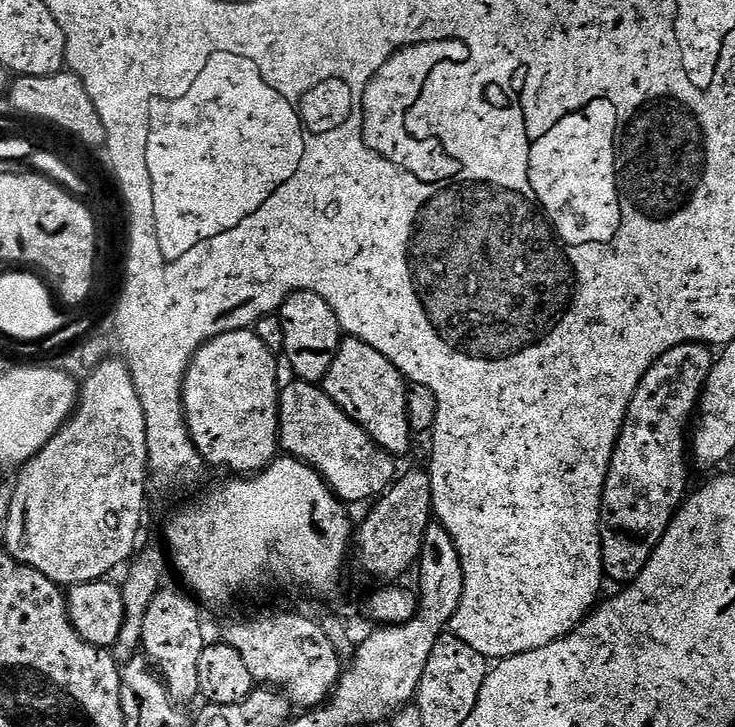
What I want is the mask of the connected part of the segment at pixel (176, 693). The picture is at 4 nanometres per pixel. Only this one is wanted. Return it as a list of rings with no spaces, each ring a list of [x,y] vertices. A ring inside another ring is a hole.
[[[167,586],[160,588],[146,610],[140,642],[143,655],[148,657],[152,667],[159,672],[169,694],[177,702],[197,699],[200,696],[198,658],[202,658],[206,643],[204,624],[200,621],[201,605],[187,591],[184,592]]]

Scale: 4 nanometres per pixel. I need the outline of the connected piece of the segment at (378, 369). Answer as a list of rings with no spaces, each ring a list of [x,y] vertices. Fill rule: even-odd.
[[[345,335],[338,346],[338,354],[334,354],[334,362],[330,362],[330,370],[324,375],[322,387],[327,396],[351,420],[358,422],[358,426],[362,426],[366,430],[366,434],[370,434],[370,438],[374,438],[374,442],[383,452],[389,452],[394,457],[403,458],[411,450],[414,433],[406,418],[408,384],[403,374],[385,356],[378,354],[378,350],[374,350],[374,346],[366,346],[366,342]]]

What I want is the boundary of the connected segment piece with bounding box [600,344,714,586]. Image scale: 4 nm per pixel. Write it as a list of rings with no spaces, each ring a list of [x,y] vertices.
[[[707,344],[674,346],[650,366],[630,402],[624,425],[618,434],[618,442],[614,446],[600,507],[600,545],[604,574],[616,586],[627,586],[638,578],[638,574],[642,574],[658,542],[672,525],[672,517],[679,512],[680,505],[686,499],[689,491],[690,425],[697,415],[700,396],[704,393],[704,383],[708,380],[713,363],[714,352]]]

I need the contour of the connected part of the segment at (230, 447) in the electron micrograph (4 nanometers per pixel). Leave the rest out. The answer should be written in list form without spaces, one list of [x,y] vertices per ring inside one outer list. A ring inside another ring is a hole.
[[[247,327],[242,330],[232,330],[226,334],[218,334],[210,342],[203,344],[194,354],[194,358],[188,367],[188,373],[184,375],[184,416],[188,420],[188,430],[192,439],[192,444],[200,452],[209,465],[216,468],[229,468],[232,474],[255,474],[268,467],[273,460],[277,459],[281,451],[280,446],[280,390],[282,379],[276,373],[276,360],[273,349],[265,346],[262,338],[256,335],[255,331]]]

